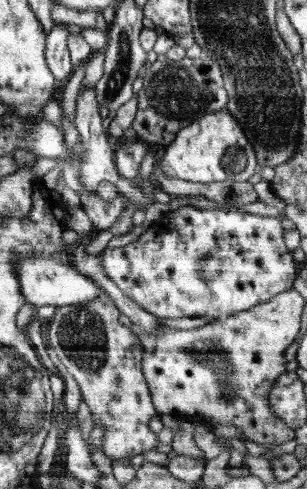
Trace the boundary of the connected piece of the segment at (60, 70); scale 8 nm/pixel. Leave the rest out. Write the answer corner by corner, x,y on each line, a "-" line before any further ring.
55,24
55,28
47,34
46,60
51,72
55,73
55,80
66,83
74,73
74,67
69,56
67,46
71,36
66,24

